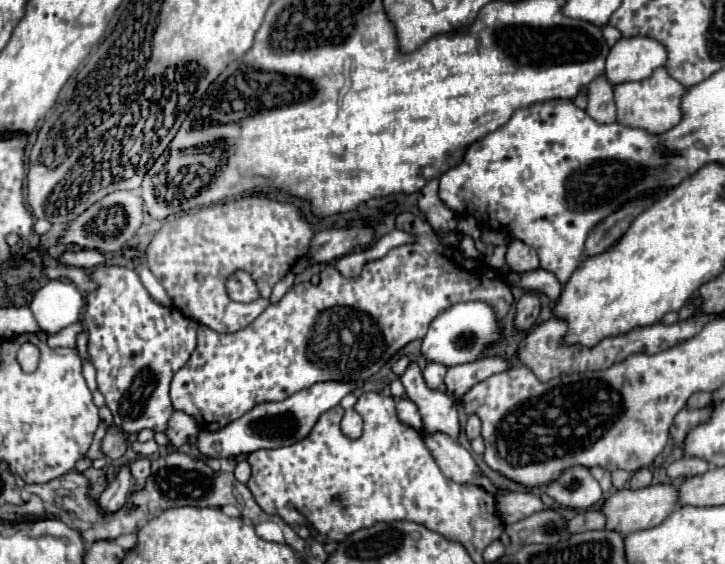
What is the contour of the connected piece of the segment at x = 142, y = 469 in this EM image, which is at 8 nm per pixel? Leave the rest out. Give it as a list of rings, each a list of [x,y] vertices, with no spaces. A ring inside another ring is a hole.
[[[144,457],[136,459],[136,461],[130,465],[130,473],[132,473],[132,477],[134,477],[132,493],[136,493],[136,491],[144,489],[146,479],[148,479],[148,475],[150,475],[150,461],[148,461],[148,459],[144,459]]]

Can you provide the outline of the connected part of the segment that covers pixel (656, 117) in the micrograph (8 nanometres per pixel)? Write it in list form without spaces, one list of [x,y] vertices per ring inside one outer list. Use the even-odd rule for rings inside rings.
[[[658,67],[650,77],[642,81],[620,83],[614,87],[614,99],[618,109],[616,121],[622,125],[626,123],[628,127],[644,127],[648,133],[654,133],[654,135],[664,133],[672,129],[676,123],[680,123],[682,119],[680,99],[684,91],[686,89],[680,83],[676,83],[676,79],[672,79],[664,67]]]

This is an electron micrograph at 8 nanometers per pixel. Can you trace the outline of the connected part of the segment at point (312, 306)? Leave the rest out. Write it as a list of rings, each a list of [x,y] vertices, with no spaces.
[[[400,213],[396,217],[396,229],[412,233],[416,237],[414,243],[394,247],[382,259],[366,263],[358,277],[344,277],[334,265],[326,265],[320,273],[318,285],[294,285],[278,303],[270,303],[246,329],[236,333],[216,333],[214,329],[200,325],[196,351],[172,379],[170,397],[174,409],[190,415],[202,431],[216,431],[236,421],[258,403],[282,401],[314,383],[364,383],[402,347],[410,341],[422,339],[432,319],[456,303],[484,301],[494,309],[498,321],[506,317],[510,303],[514,301],[512,289],[484,259],[462,257],[464,253],[460,247],[444,245],[438,233],[422,217],[412,213]]]

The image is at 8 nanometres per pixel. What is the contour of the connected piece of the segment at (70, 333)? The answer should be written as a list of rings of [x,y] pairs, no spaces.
[[[78,321],[74,325],[68,325],[66,329],[58,331],[58,333],[52,333],[52,335],[46,335],[46,343],[50,347],[70,347],[70,349],[76,349],[76,337],[84,331],[84,325]]]

